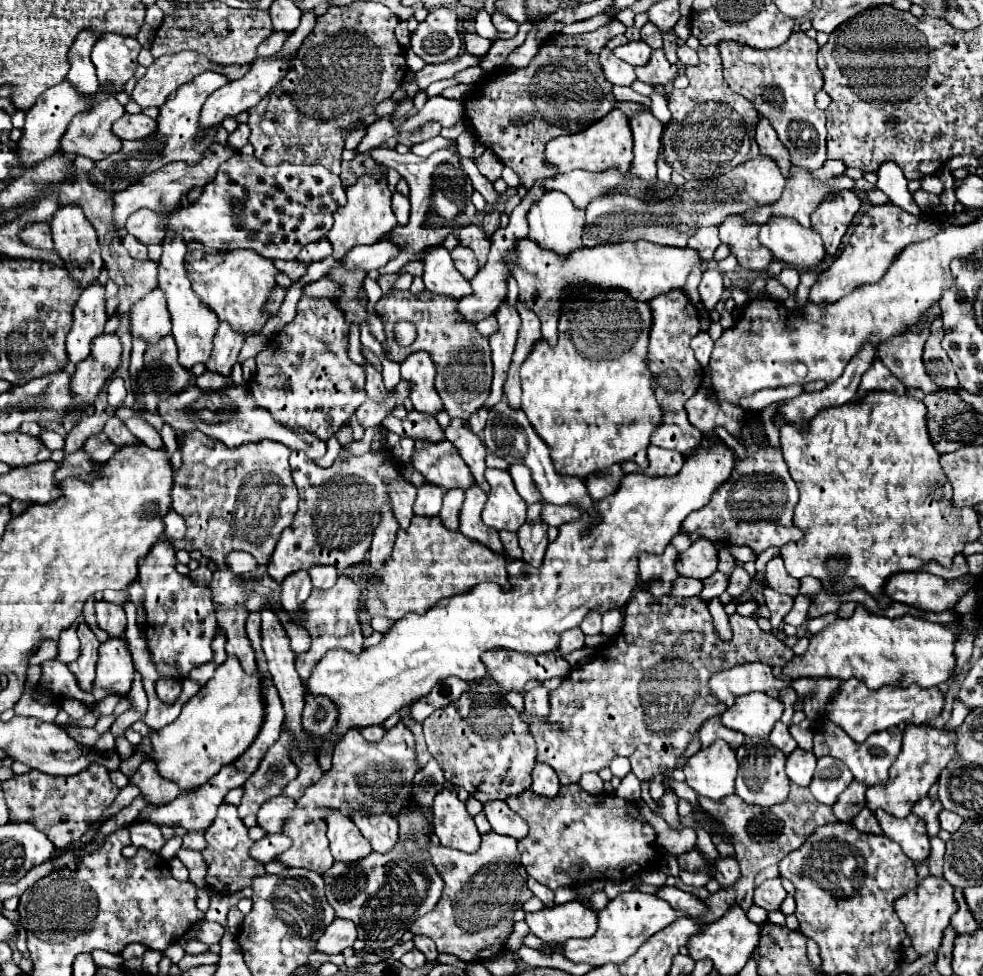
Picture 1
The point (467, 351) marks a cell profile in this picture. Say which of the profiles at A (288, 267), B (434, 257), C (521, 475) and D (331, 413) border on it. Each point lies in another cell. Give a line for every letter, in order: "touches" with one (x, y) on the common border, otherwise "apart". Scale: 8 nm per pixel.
A: apart
B: touches (441, 295)
C: apart
D: apart

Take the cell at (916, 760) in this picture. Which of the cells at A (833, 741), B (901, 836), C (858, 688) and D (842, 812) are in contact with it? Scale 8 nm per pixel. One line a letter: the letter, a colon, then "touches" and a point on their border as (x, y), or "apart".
A: touches (891, 765)
B: touches (891, 813)
C: touches (916, 724)
D: touches (865, 797)

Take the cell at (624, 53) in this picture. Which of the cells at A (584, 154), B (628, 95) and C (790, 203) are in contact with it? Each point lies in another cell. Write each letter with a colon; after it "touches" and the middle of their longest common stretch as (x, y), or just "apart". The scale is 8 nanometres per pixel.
A: apart
B: apart
C: apart

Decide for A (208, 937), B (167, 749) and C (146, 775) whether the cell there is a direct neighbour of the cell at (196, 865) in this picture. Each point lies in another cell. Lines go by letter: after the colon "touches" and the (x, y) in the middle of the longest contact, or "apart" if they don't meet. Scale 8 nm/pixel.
A: apart
B: apart
C: apart

